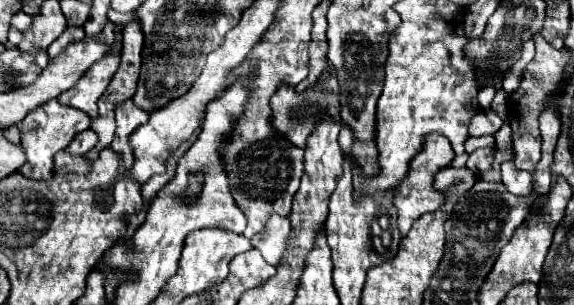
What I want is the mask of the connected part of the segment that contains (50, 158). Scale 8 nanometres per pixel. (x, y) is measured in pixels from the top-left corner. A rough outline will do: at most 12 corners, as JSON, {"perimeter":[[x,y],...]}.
{"perimeter":[[58,99],[20,125],[30,179],[50,179],[54,155],[90,129],[84,111]]}

